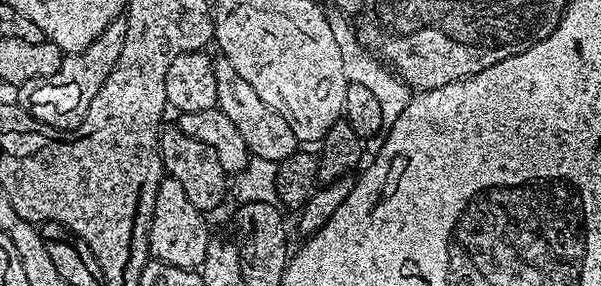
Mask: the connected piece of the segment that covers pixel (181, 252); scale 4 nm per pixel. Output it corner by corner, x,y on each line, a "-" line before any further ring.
170,178
163,179
159,183
147,230
147,246
150,255
169,266
202,269
207,247
212,239
207,233
207,220
208,217
200,212
197,206
193,206
193,202
189,202
189,194
185,194
185,186
181,186
181,182

